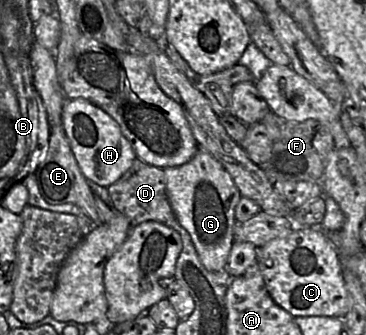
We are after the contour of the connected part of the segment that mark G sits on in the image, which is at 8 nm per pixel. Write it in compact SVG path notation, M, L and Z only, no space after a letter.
M201 148L187 163L164 171L171 208L180 226L188 232L201 263L209 271L226 269L235 241L235 208L242 197L232 177L219 161Z

